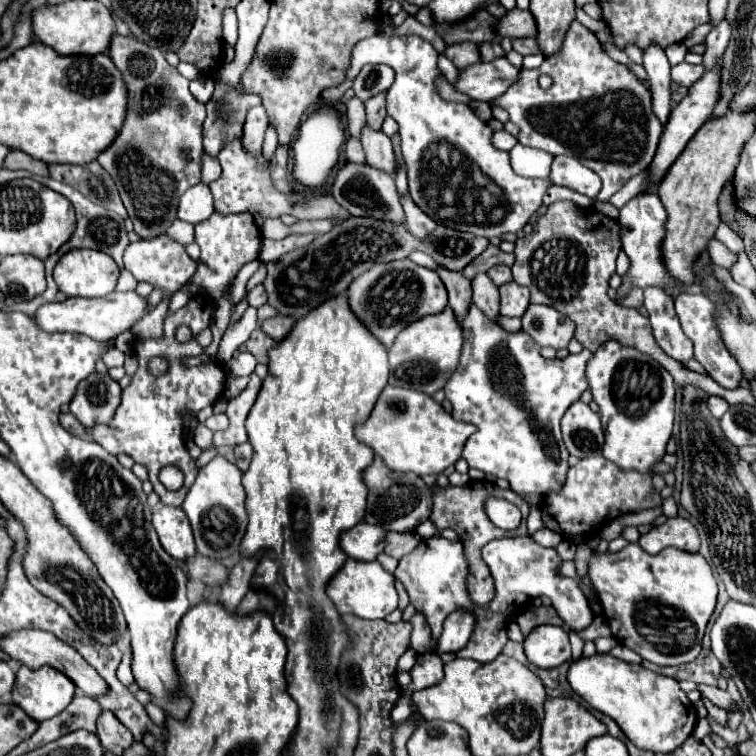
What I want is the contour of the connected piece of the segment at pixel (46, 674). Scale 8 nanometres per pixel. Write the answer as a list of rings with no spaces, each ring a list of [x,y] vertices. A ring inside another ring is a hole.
[[[20,666],[12,688],[12,702],[32,720],[42,722],[60,714],[72,700],[76,686],[62,672],[42,666],[32,670]]]

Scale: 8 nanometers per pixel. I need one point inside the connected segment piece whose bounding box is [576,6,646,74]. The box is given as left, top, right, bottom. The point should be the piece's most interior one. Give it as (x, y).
(600, 29)

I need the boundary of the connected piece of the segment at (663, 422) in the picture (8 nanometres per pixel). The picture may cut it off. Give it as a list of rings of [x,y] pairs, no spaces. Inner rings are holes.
[[[610,338],[588,360],[586,378],[588,378],[592,398],[600,408],[600,418],[604,424],[606,442],[602,446],[602,456],[614,462],[624,472],[636,470],[646,476],[652,474],[652,466],[656,462],[662,462],[666,454],[666,444],[668,444],[668,438],[672,434],[672,424],[674,424],[674,384],[672,384],[672,376],[668,374],[668,370],[644,358],[636,348],[624,346],[618,340]]]

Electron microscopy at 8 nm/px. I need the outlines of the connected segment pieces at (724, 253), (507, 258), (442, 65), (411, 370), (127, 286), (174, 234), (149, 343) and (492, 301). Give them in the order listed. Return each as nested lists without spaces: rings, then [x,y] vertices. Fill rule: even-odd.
[[[712,240],[712,242],[708,244],[708,252],[710,252],[712,262],[714,262],[716,266],[726,268],[726,270],[730,270],[730,268],[736,264],[736,260],[738,260],[738,256],[732,254],[730,250],[726,250],[726,246],[722,246],[718,240]]]
[[[488,246],[474,262],[470,262],[470,266],[462,272],[462,276],[472,280],[478,272],[486,272],[494,264],[508,264],[508,266],[512,266],[514,264],[514,254],[502,252],[498,246]]]
[[[439,55],[438,57],[438,67],[442,74],[446,77],[449,84],[455,89],[455,83],[459,76],[458,69],[454,66],[451,60],[448,60],[446,56]]]
[[[450,308],[444,310],[444,314],[434,314],[420,318],[418,322],[412,322],[408,328],[404,328],[392,348],[388,350],[390,358],[390,386],[400,388],[412,388],[424,394],[434,394],[436,390],[444,388],[446,380],[454,372],[458,364],[458,354],[462,350],[462,330],[458,320],[454,318],[454,312]]]
[[[122,270],[116,290],[134,290],[134,288],[136,288],[136,284],[138,284],[138,280],[132,276],[132,272],[128,272],[128,270]]]
[[[174,220],[166,234],[168,234],[172,240],[178,240],[182,246],[194,242],[194,226],[188,224],[188,222],[182,222],[182,220]]]
[[[194,296],[188,300],[184,308],[180,308],[174,314],[168,314],[164,320],[164,336],[160,340],[136,340],[134,352],[138,356],[138,370],[132,376],[132,384],[122,390],[122,404],[116,410],[116,416],[106,426],[94,426],[86,428],[88,434],[98,442],[104,450],[110,454],[128,454],[134,458],[134,462],[140,462],[148,468],[148,480],[154,484],[154,492],[160,496],[162,504],[166,506],[180,506],[188,494],[188,488],[192,486],[196,478],[196,462],[188,456],[186,444],[184,444],[184,416],[196,416],[202,408],[212,406],[224,392],[226,384],[226,370],[218,362],[208,362],[196,368],[184,368],[182,358],[184,356],[200,356],[202,348],[196,340],[178,344],[174,340],[174,330],[180,324],[190,326],[194,334],[202,332],[210,326],[214,312],[214,300],[208,296]],[[152,358],[164,358],[168,362],[168,370],[164,376],[154,376],[148,370],[148,362]],[[164,466],[176,466],[184,474],[184,486],[180,490],[168,490],[160,480],[158,474]]]
[[[478,274],[472,280],[472,292],[474,298],[472,302],[492,320],[498,322],[500,318],[500,296],[498,296],[498,288],[490,282],[490,278],[486,274]]]

